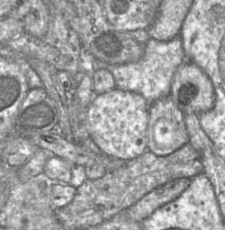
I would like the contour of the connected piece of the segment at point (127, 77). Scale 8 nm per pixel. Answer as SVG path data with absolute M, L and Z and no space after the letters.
M179 35L169 41L158 41L150 38L146 43L143 56L135 62L112 65L94 59L88 52L85 52L84 72L106 69L113 74L117 88L138 93L149 103L152 103L159 98L170 96L174 73L186 61L188 60Z

